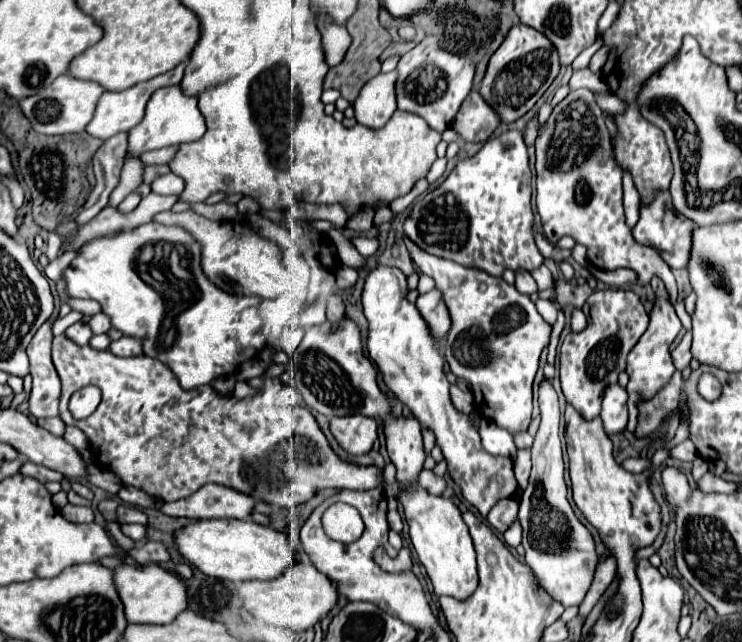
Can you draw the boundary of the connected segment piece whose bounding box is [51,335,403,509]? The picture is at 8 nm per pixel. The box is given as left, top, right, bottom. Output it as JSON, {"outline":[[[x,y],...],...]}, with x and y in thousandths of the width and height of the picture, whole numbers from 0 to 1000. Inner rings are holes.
{"outline":[[[88,522],[71,525],[69,559],[82,590],[80,650],[85,653],[85,659],[101,662],[117,678],[133,718],[144,731],[150,731],[166,749],[166,755],[185,759],[198,771],[209,771],[217,780],[239,780],[255,774],[279,752],[303,755],[322,768],[338,771],[344,780],[357,780],[363,787],[384,793],[395,793],[406,783],[414,783],[433,762],[497,765],[508,755],[516,755],[516,765],[524,777],[535,777],[543,765],[543,755],[538,749],[524,755],[511,740],[511,731],[505,724],[487,727],[462,718],[446,699],[441,681],[435,678],[414,634],[354,634],[346,621],[352,618],[354,606],[349,606],[346,615],[333,621],[295,615],[284,600],[249,609],[247,603],[241,603],[241,593],[236,590],[230,575],[214,565],[214,559],[204,559],[198,553],[158,556],[150,547],[131,547],[120,537],[106,540]],[[117,600],[133,603],[139,621],[125,646],[101,656],[90,637],[90,628],[101,609]]]}

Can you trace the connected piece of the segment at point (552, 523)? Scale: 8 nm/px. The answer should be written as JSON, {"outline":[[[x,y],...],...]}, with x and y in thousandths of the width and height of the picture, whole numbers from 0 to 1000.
{"outline":[[[732,590],[726,597],[726,637],[729,659],[718,687],[718,734],[713,743],[713,759],[702,771],[699,815],[705,824],[708,874],[718,886],[726,914],[732,914],[748,936],[767,942],[780,942],[794,921],[799,893],[805,886],[802,846],[794,827],[775,805],[759,746],[759,709],[753,687],[753,628],[743,593]]]}

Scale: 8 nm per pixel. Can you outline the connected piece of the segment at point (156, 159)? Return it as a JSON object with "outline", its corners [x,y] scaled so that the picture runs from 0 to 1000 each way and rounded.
{"outline":[[[217,229],[217,232],[209,232],[209,235],[193,238],[187,248],[190,248],[193,254],[198,254],[198,257],[220,257],[220,254],[228,254],[236,238],[239,238],[236,229],[222,229],[222,232]]]}

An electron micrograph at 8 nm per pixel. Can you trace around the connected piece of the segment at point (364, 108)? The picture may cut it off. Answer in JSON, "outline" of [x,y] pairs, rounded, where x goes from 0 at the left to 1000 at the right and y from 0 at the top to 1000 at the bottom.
{"outline":[[[532,111],[511,114],[489,132],[484,151],[476,160],[481,192],[511,201],[516,198],[524,182],[532,176]]]}

